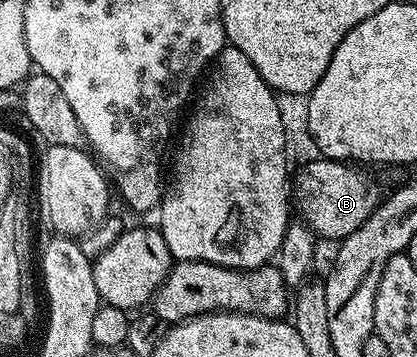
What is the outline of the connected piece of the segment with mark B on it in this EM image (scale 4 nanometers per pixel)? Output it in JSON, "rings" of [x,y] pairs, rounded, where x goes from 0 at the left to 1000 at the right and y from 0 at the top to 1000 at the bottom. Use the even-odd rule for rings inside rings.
{"rings":[[[755,445],[739,451],[705,496],[705,574],[719,583],[727,627],[760,667],[815,681],[878,625],[916,560],[911,518],[892,496],[861,485],[851,459],[832,451]]]}

